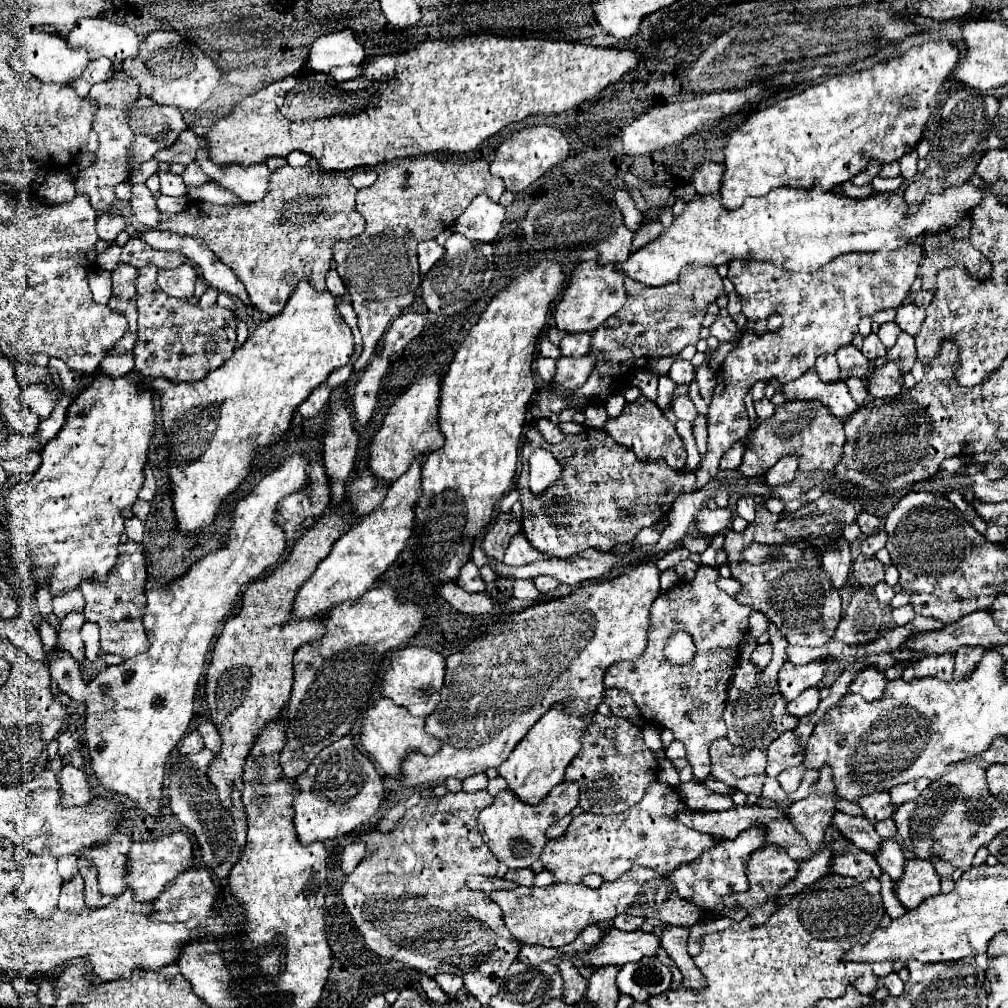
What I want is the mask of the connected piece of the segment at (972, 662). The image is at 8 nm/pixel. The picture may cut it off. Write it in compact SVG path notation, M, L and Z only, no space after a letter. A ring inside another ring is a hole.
M962 647L962 649L958 649L954 679L964 679L964 677L972 675L972 669L976 669L982 655L984 655L984 647Z

